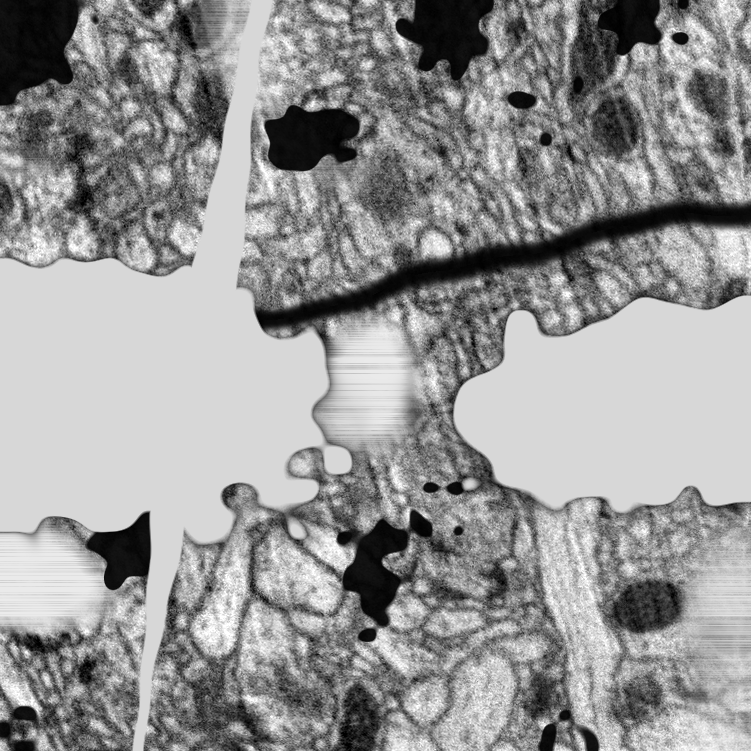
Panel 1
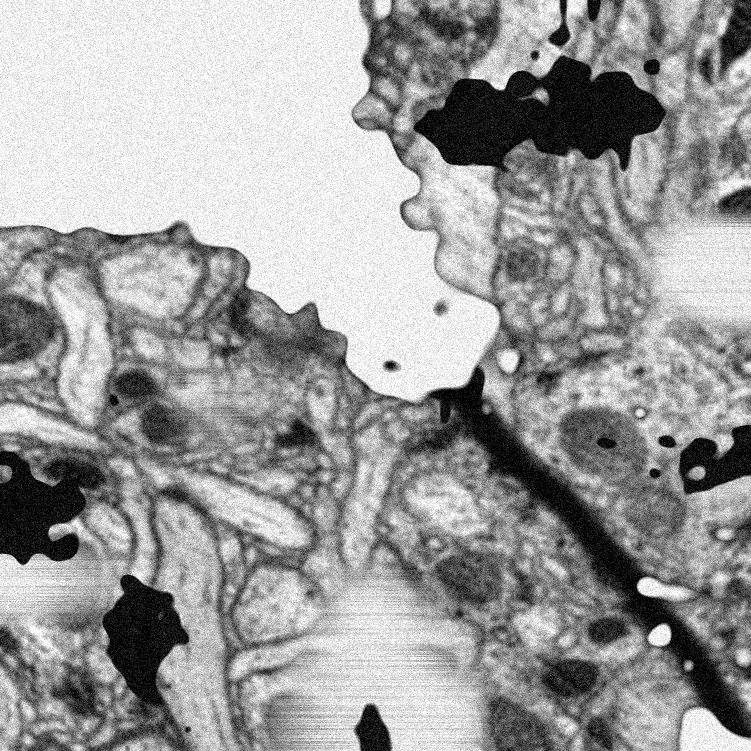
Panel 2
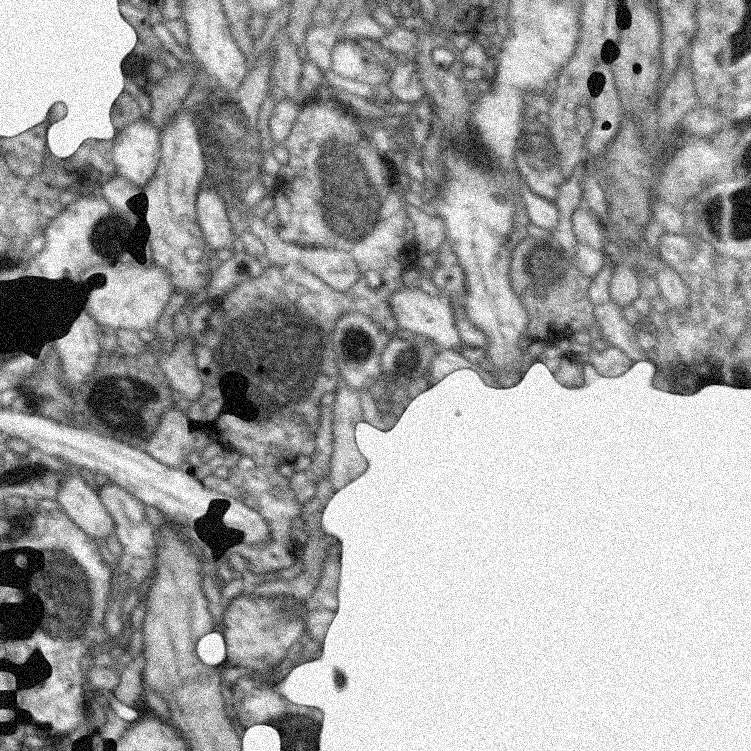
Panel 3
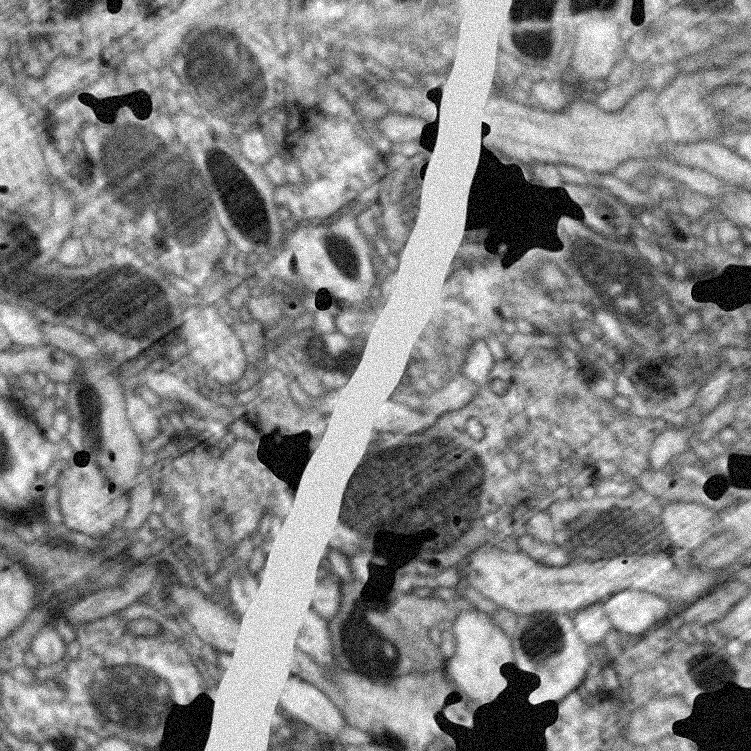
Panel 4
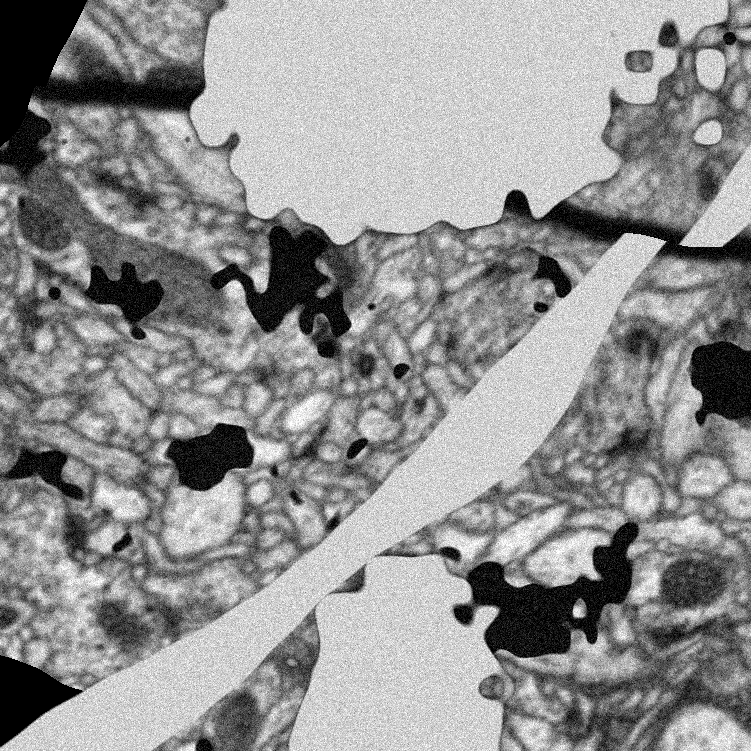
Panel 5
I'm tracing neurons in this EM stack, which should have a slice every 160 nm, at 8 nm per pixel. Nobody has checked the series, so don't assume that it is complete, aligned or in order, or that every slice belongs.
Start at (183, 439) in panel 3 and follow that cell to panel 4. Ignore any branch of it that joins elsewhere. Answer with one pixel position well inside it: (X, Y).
(323, 597)

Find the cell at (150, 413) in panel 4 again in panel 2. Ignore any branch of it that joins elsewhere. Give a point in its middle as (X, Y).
(374, 460)

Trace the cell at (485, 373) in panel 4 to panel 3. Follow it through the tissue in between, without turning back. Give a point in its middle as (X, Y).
(415, 312)

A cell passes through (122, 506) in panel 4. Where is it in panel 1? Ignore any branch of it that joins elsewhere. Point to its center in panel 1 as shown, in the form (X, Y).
(282, 572)

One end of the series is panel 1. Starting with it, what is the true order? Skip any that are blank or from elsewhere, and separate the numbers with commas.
1, 5, 2, 3, 4

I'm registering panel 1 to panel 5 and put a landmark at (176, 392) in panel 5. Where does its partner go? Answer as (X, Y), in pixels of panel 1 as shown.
(288, 244)

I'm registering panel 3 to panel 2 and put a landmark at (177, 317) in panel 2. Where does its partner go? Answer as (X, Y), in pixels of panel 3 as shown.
(166, 324)

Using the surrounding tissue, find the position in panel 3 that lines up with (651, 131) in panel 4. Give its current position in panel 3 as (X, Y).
(615, 100)

